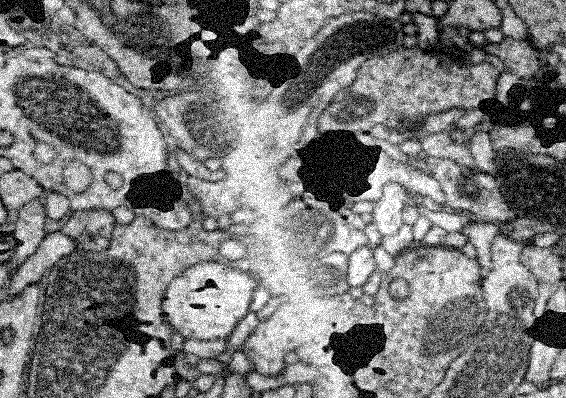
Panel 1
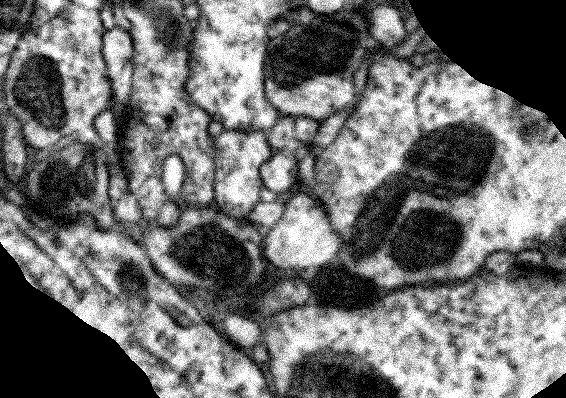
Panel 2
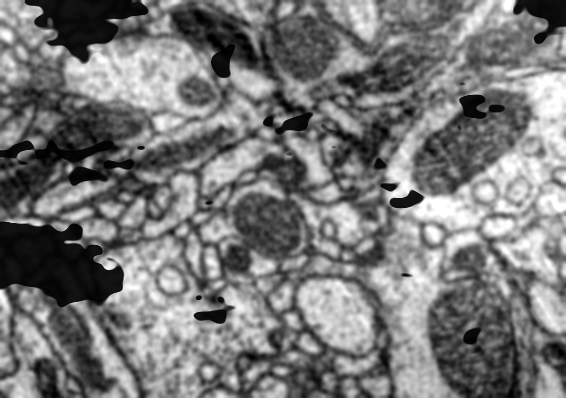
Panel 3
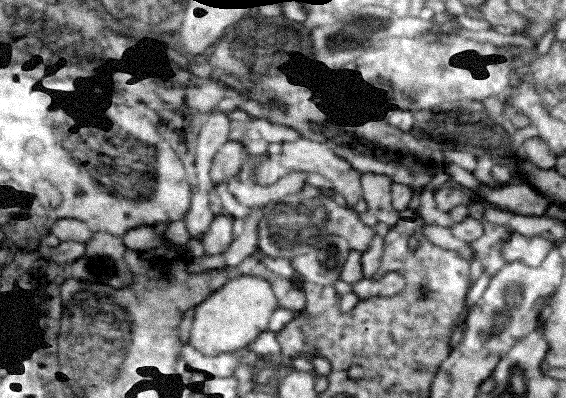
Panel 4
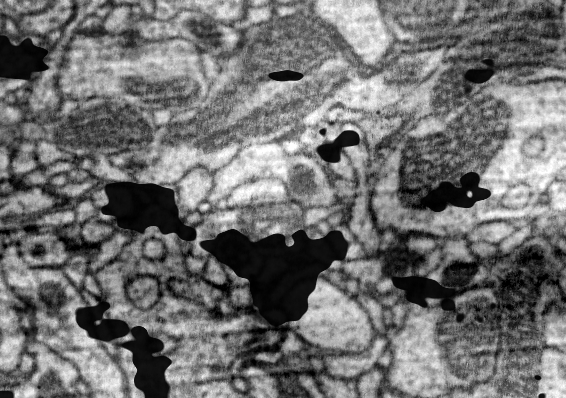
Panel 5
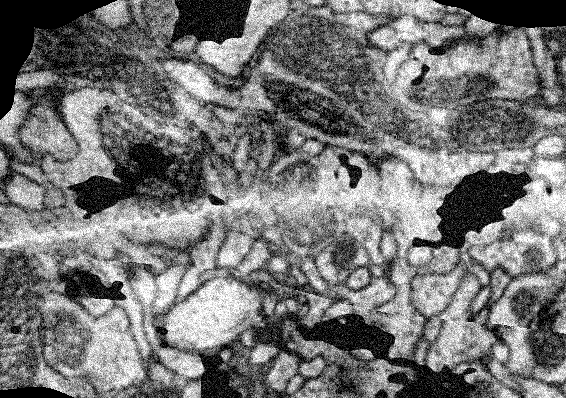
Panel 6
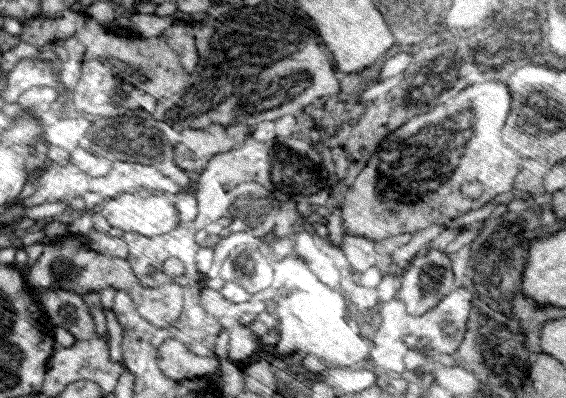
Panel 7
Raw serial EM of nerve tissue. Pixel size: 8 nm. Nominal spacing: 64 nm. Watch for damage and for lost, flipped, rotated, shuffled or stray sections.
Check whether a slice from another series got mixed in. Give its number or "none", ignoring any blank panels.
2

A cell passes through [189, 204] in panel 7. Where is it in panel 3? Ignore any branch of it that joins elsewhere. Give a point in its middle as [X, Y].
[162, 196]

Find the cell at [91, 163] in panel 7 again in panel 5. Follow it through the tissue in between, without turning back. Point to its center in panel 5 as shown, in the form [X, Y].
[109, 174]

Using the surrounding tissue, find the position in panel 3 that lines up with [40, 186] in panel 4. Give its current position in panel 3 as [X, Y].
[525, 186]

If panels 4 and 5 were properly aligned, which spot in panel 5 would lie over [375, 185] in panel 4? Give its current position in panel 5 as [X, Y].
[190, 185]

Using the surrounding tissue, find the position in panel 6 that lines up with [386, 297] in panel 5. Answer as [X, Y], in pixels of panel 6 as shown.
[146, 297]

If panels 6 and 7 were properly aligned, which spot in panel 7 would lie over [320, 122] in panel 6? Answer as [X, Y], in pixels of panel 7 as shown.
[263, 108]

